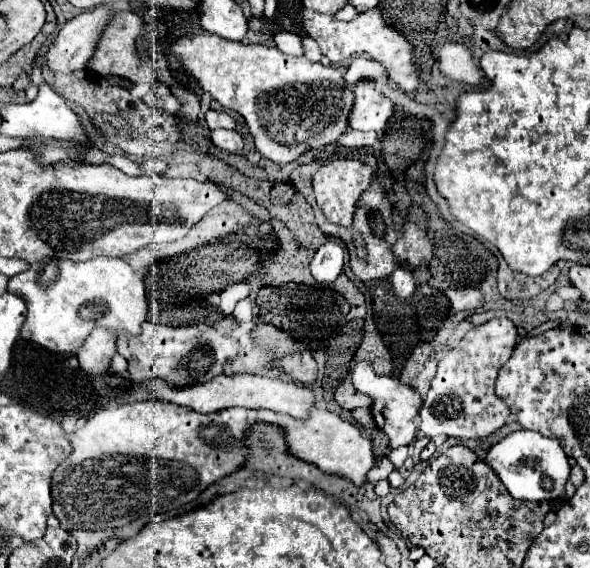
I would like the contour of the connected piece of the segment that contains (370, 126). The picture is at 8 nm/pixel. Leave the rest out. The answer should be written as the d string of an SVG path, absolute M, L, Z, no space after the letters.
M358 81L352 85L354 105L348 117L348 129L382 131L392 117L392 101L380 95L374 81Z

